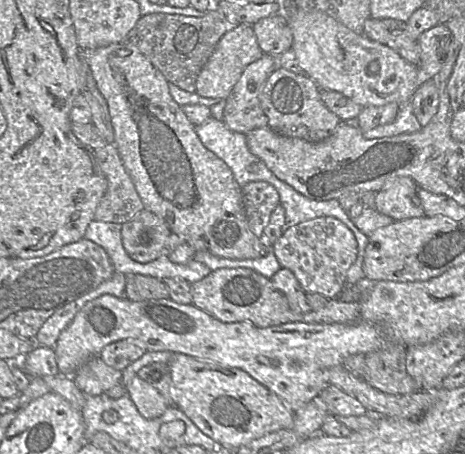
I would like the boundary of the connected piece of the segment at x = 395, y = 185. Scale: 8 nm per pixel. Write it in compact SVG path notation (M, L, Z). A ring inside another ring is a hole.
M397 177L375 194L374 209L393 220L425 216L417 195L419 186L409 177Z

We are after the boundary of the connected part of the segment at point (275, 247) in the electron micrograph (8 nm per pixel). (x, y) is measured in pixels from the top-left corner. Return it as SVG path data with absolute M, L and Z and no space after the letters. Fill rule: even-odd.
M331 216L317 217L287 228L270 248L281 267L294 273L306 293L319 293L328 299L338 298L345 289L347 271L358 254L353 232Z

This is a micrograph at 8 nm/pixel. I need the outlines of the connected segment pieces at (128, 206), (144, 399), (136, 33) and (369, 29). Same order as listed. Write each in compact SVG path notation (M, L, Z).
M106 144L95 150L107 180L107 191L96 209L94 220L119 224L128 222L145 206L115 144Z
M135 375L126 385L127 395L146 419L161 416L168 408L165 397L151 384Z
M210 9L202 17L152 13L142 15L122 43L135 47L164 75L169 83L187 92L194 92L197 78L212 56L218 42L237 25L239 24L231 23L218 9Z
M369 17L364 23L363 33L371 40L390 47L409 63L419 65L420 47L407 22Z

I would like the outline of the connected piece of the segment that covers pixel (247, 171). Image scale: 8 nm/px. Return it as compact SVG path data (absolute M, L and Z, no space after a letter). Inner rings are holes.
M213 117L196 126L196 133L203 145L229 166L241 187L251 181L262 181L262 179L256 179L256 175L261 175L261 172L253 165L261 160L249 150L245 134L230 130L223 120L217 120Z

